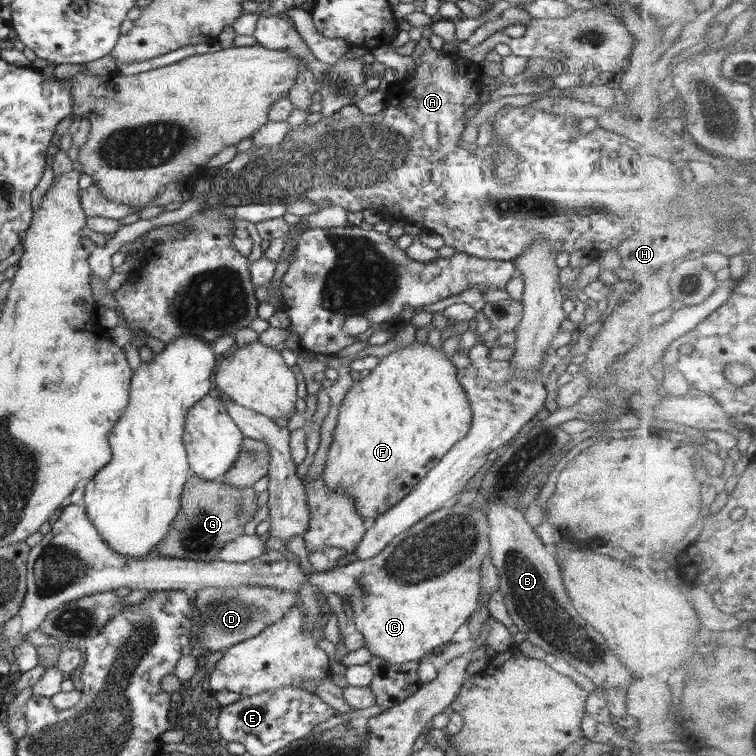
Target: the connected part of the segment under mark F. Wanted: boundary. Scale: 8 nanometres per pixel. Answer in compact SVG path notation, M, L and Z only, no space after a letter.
M415 338L414 342L408 347L396 350L396 352L390 353L387 357L381 358L378 366L370 371L366 378L361 378L353 384L342 400L340 408L338 408L338 422L334 428L334 440L330 444L330 452L328 452L326 465L321 476L323 483L329 486L329 490L349 494L353 498L356 512L364 519L378 518L378 516L390 510L397 502L400 502L407 494L410 494L410 491L428 474L428 470L434 468L438 461L468 434L472 411L467 394L462 389L460 382L458 382L458 372L460 370L446 357L442 348L440 350L433 348L428 344L428 340L420 343Z

